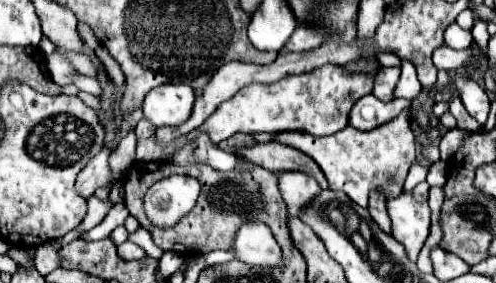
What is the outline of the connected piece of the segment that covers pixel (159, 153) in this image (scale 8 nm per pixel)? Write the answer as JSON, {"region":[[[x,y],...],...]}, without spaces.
{"region":[[[334,64],[316,68],[306,74],[294,74],[294,76],[282,78],[280,82],[274,82],[274,84],[252,82],[252,84],[244,86],[234,98],[220,104],[218,110],[200,128],[193,130],[188,136],[174,140],[166,148],[162,148],[154,138],[140,140],[138,148],[136,148],[136,160],[138,162],[160,162],[160,160],[168,158],[180,144],[192,142],[202,132],[210,136],[211,142],[218,144],[238,132],[247,134],[304,132],[306,126],[298,120],[308,120],[308,134],[328,136],[328,134],[338,132],[348,126],[348,114],[350,114],[352,106],[356,104],[358,98],[372,92],[372,84],[374,84],[372,76],[350,74],[342,66],[334,66]]]}

